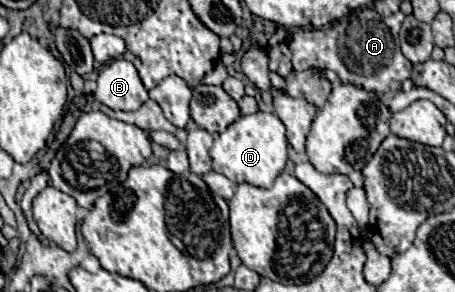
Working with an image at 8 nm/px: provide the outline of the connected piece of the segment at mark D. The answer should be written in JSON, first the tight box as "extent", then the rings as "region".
{"extent":[210,112,288,188],"region":[[[256,112],[250,116],[240,116],[238,122],[216,134],[214,146],[210,148],[210,158],[214,172],[222,172],[236,184],[248,182],[258,188],[270,188],[288,160],[286,128],[276,114]]]}

